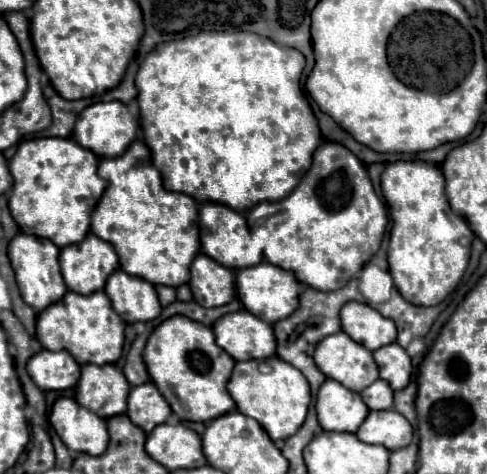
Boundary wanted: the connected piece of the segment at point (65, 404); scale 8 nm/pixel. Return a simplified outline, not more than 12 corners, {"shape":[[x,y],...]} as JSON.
{"shape":[[57,399],[49,421],[71,451],[103,455],[105,419]]}

